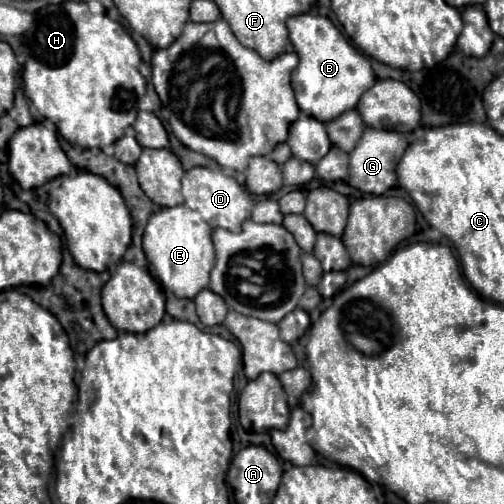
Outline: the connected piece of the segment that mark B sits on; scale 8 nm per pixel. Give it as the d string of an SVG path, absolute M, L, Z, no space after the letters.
M299 14L287 20L287 28L289 40L299 56L299 66L293 70L291 86L301 112L321 122L329 122L335 120L335 116L355 108L359 96L375 84L375 74L369 60L355 46L351 46L337 26L325 16Z

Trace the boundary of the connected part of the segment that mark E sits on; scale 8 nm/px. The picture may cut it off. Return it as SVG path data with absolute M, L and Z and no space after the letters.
M187 206L161 208L151 214L145 234L143 252L159 280L159 284L171 290L177 298L195 298L203 288L209 286L209 272L215 266L215 250L211 242L211 228L199 216L199 212Z

